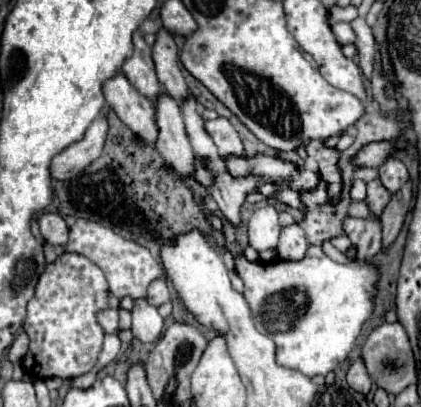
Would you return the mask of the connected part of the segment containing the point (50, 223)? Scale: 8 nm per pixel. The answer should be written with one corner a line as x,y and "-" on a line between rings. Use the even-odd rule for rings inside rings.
42,213
38,217
38,225
40,225
40,231
42,231
46,243
66,245
66,241
68,241
68,225
66,225
66,221
60,215

